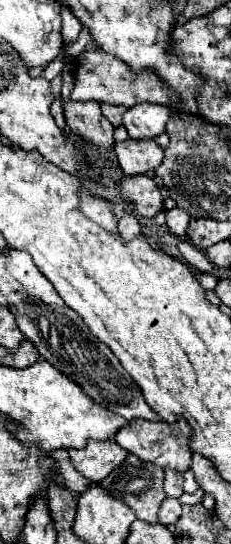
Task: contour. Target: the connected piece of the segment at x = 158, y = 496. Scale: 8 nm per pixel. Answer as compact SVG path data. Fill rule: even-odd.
M129 455L123 465L119 465L117 469L113 469L103 481L101 485L117 499L121 499L123 503L127 503L135 513L137 519L143 519L147 523L159 523L157 513L159 507L165 499L165 491L163 491L163 469L159 469L157 465L151 465L149 461L139 461L139 457Z

